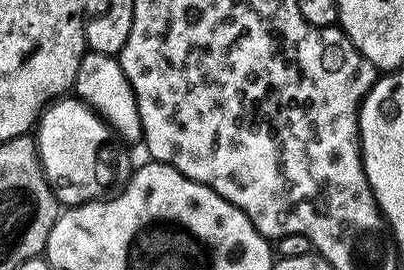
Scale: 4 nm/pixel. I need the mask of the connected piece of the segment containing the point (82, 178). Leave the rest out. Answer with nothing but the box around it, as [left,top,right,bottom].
[34,97,134,208]

